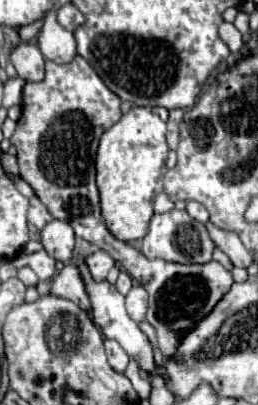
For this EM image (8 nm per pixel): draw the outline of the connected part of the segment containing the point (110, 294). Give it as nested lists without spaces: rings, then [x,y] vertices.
[[[83,267],[83,281],[87,285],[87,293],[91,297],[91,305],[93,305],[93,321],[95,325],[103,331],[103,335],[107,339],[115,339],[129,357],[133,357],[133,361],[139,365],[139,369],[145,375],[159,375],[163,379],[169,379],[165,365],[157,365],[155,357],[153,357],[153,345],[147,339],[147,335],[139,329],[139,325],[135,321],[131,321],[131,317],[125,311],[125,297],[115,289],[115,285],[111,285],[109,281],[93,281],[93,277],[85,271]]]

